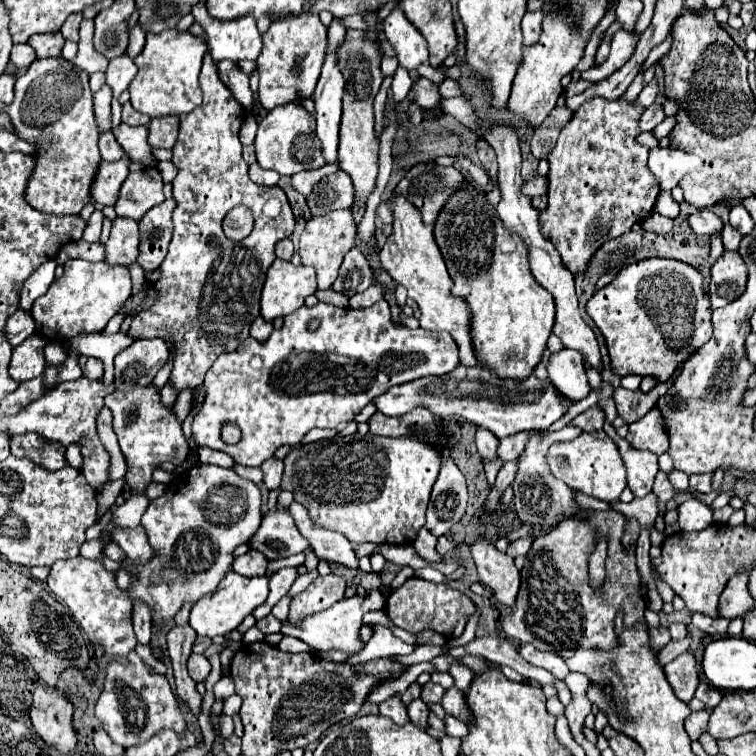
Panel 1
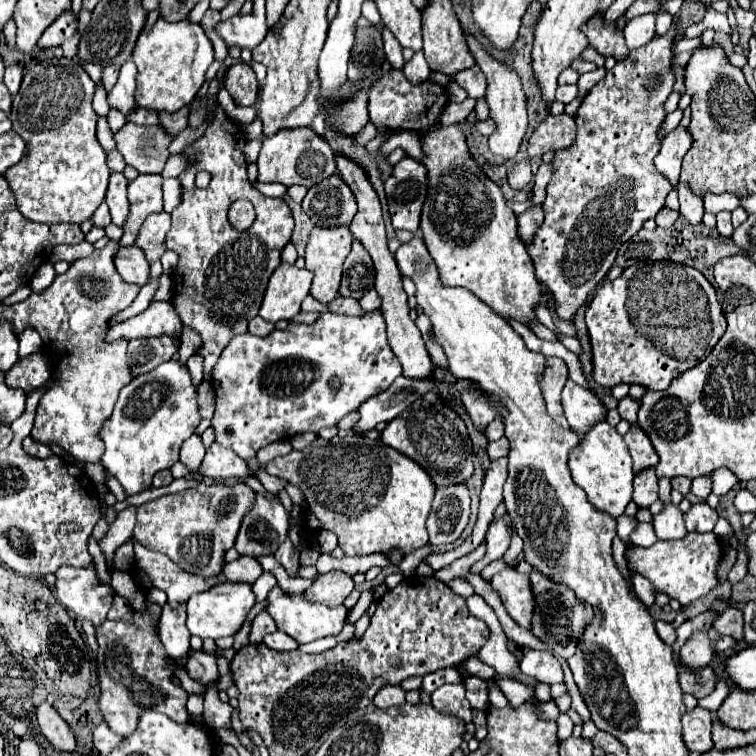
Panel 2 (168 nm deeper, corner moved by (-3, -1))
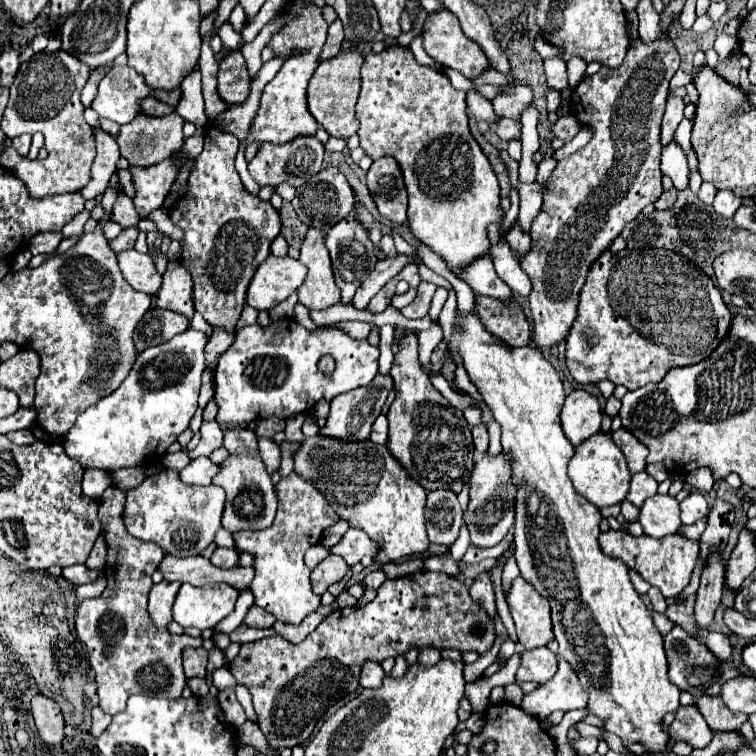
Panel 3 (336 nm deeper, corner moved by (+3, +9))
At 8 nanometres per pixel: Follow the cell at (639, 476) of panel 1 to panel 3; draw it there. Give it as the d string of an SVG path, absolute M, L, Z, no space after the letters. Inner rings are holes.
M642 470L642 472L636 472L636 474L632 474L630 490L628 490L626 500L640 508L642 502L644 502L648 496L656 494L656 488L658 488L658 482L656 482L648 472L644 472L644 470Z

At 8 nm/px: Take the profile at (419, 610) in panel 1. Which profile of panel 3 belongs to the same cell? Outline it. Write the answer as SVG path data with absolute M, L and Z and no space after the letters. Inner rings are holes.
M420 570L408 576L400 576L394 580L386 580L376 598L364 608L336 608L330 616L326 616L320 626L300 644L292 644L280 636L262 638L258 642L242 644L238 656L230 662L230 672L238 684L246 686L252 694L254 712L258 716L258 726L266 736L268 744L276 750L294 748L304 744L316 722L340 700L354 694L358 690L358 676L362 670L362 660L374 660L382 664L386 658L404 656L410 648L456 648L460 652L474 650L486 652L494 642L494 624L484 612L480 604L476 604L466 586L458 582L454 576L444 572L428 572Z

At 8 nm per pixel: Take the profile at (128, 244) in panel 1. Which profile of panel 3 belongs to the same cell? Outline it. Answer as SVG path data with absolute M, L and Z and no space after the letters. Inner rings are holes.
M134 248L118 254L118 264L128 284L144 294L156 294L162 284L162 276L156 272L148 254L140 254Z

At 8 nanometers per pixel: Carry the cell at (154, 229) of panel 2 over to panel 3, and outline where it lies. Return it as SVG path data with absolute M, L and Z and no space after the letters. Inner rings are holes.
M134 226L134 228L124 228L124 230L122 230L122 234L120 234L116 240L112 240L112 242L110 242L110 246L114 248L114 252L116 252L116 254L118 254L118 252L122 252L122 250L134 248L134 242L136 242L138 234L140 234L140 230L138 230L136 226Z

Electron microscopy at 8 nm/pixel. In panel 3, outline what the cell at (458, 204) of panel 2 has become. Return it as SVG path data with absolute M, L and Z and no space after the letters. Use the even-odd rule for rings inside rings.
M390 46L380 54L370 52L364 58L356 116L360 120L358 136L364 152L370 158L394 156L404 172L408 188L408 226L412 234L454 270L462 270L480 256L490 254L492 242L488 238L488 226L502 224L506 212L500 208L498 178L468 130L466 92L454 90L444 72L418 64L410 48Z

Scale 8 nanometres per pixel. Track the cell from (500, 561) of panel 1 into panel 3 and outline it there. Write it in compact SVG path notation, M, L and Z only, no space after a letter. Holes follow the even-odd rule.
M522 576L510 584L506 602L516 624L518 640L524 648L546 646L554 638L548 600L542 598Z

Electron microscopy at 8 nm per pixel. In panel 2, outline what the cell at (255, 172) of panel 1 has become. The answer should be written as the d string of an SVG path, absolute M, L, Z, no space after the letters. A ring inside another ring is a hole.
M256 182L254 184L264 196L270 196L270 198L282 198L286 194L286 186L284 184L262 184L262 182Z

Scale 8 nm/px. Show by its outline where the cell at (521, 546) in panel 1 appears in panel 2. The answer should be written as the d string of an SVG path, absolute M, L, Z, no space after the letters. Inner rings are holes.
M496 560L496 562L490 562L490 564L480 572L480 576L482 576L486 582L490 582L490 578L492 578L494 574L498 574L500 570L504 570L504 568L508 568L508 566L504 564L504 560Z

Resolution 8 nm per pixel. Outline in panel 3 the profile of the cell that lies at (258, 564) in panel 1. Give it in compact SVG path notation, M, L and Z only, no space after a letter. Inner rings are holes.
M216 548L216 552L210 558L210 562L218 568L234 568L238 566L238 560L240 560L240 554L230 548Z

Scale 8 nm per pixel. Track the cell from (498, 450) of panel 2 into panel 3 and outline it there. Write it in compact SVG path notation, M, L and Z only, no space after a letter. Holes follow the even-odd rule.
M480 424L480 426L476 426L472 430L472 438L474 438L474 446L476 446L478 452L486 452L488 450L488 430L486 430L484 424Z

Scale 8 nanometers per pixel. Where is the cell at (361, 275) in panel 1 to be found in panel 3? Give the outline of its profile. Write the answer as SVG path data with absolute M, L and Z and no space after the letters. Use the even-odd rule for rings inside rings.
M350 214L344 220L340 220L336 226L330 228L330 232L326 234L326 246L330 250L330 258L332 258L332 268L334 268L334 276L336 276L336 286L341 291L341 302L350 304L354 292L358 290L358 286L366 280L366 276L374 270L374 264L378 260L376 256L376 244L368 238L366 228Z

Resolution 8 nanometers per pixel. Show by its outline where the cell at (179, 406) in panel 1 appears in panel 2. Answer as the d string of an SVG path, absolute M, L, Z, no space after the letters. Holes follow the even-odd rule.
M200 355L191 356L187 361L187 366L195 386L198 386L204 377L203 373L203 358Z

